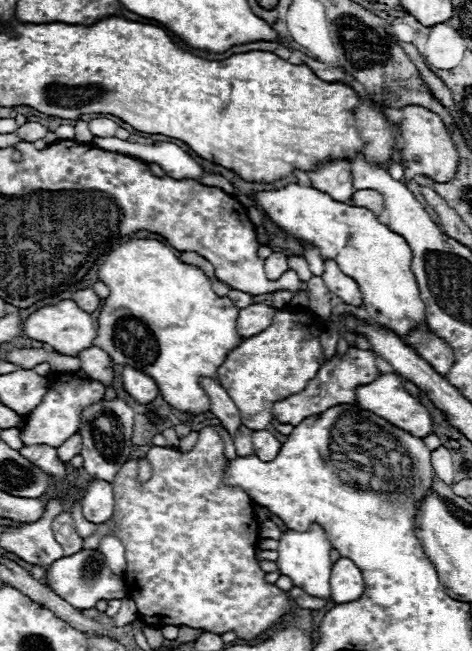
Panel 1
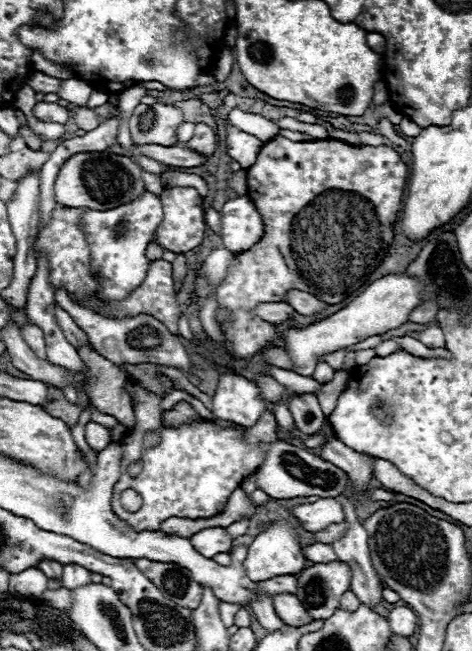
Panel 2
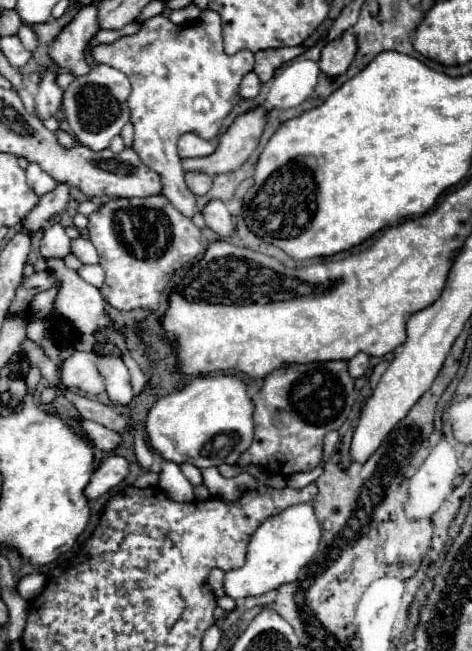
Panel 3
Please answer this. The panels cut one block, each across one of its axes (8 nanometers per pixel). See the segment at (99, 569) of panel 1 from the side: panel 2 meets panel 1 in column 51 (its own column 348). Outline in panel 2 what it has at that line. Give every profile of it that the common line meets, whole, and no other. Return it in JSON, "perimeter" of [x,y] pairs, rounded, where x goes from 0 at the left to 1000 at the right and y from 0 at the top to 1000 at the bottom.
{"perimeter":[[[729,863],[665,866],[631,882],[627,916],[661,952],[691,952],[720,934],[720,919],[742,903],[742,888],[746,876]]]}

